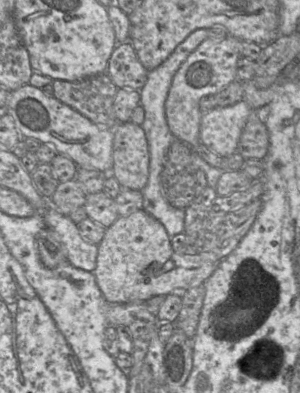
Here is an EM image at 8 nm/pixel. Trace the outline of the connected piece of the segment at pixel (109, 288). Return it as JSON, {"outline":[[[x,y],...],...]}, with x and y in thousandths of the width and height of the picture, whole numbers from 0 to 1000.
{"outline":[[[480,532],[427,550],[400,550],[360,578],[343,611],[327,623],[323,677],[310,690],[350,763],[377,774],[487,768],[510,753],[557,753],[570,746],[597,746],[607,758],[620,738],[680,723],[740,664],[703,641],[597,646],[577,636],[567,606],[540,567]]]}

